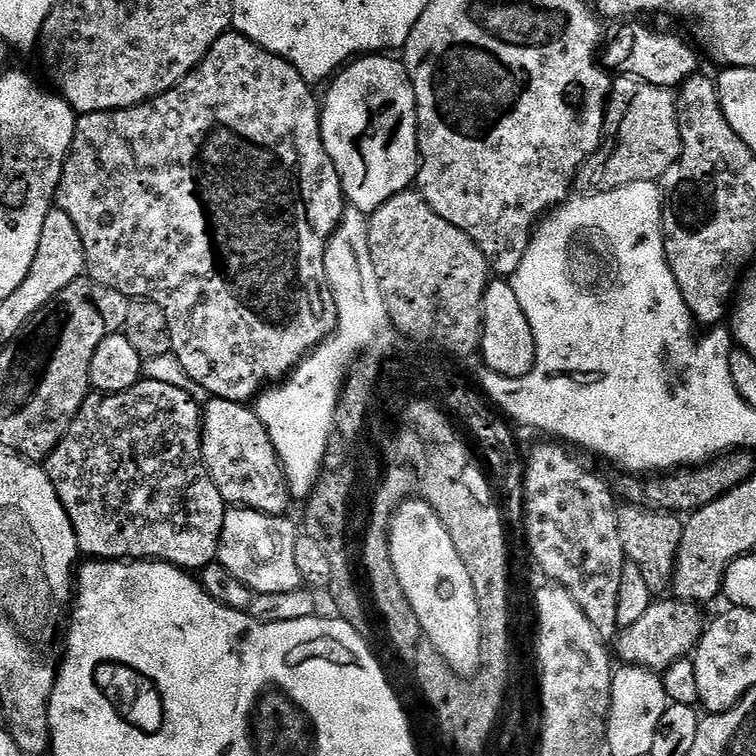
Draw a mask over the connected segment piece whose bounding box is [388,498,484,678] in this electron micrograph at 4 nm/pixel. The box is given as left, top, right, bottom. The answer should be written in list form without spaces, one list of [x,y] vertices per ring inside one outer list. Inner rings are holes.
[[[409,498],[392,515],[388,541],[398,582],[418,618],[423,639],[431,644],[434,650],[438,650],[438,654],[442,654],[442,658],[459,676],[475,677],[481,666],[480,651],[484,631],[480,625],[480,611],[478,598],[474,594],[474,582],[470,582],[466,562],[462,562],[462,558],[458,558],[458,550],[454,550],[454,538],[450,538],[446,526],[425,500]]]

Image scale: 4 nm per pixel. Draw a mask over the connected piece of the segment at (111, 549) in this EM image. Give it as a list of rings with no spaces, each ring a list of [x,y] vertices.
[[[141,378],[130,390],[121,392],[89,391],[82,402],[82,410],[74,418],[70,430],[62,438],[62,442],[51,452],[42,467],[48,473],[50,482],[74,526],[76,541],[80,544],[81,553],[85,557],[97,560],[160,560],[163,564],[173,564],[175,568],[199,570],[213,563],[220,555],[220,535],[224,525],[226,505],[222,494],[218,494],[218,486],[208,476],[202,458],[202,442],[200,441],[200,425],[202,423],[202,404],[196,401],[184,388],[171,384],[168,380],[148,380]]]

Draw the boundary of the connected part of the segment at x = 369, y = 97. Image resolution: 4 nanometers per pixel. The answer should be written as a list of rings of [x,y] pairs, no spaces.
[[[364,54],[353,59],[347,67],[335,73],[334,79],[327,85],[328,97],[322,100],[320,129],[326,154],[330,154],[338,170],[345,201],[365,214],[376,212],[378,206],[394,198],[394,194],[409,191],[416,183],[416,175],[420,173],[414,86],[403,63],[399,59],[391,60],[390,57],[388,54]]]

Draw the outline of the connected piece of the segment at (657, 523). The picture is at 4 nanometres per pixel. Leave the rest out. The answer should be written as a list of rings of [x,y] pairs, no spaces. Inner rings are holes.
[[[627,502],[617,507],[616,517],[618,538],[622,538],[622,550],[626,559],[638,566],[638,571],[654,594],[667,593],[672,587],[672,576],[676,572],[676,555],[682,542],[684,520],[671,512],[642,508],[639,504]]]

